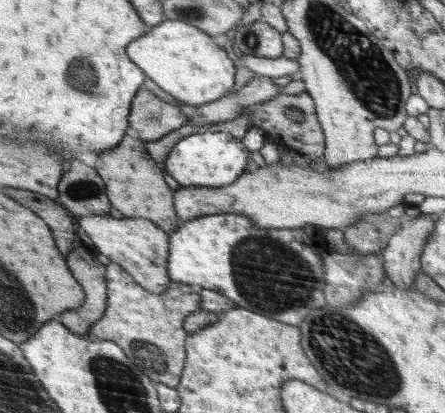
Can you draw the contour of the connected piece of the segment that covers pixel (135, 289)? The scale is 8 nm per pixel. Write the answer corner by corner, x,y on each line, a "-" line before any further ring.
108,265
108,305
106,315
90,330
88,337
93,341
114,340
134,359
137,365
155,383
176,387
181,382
181,373
186,359
186,342
189,333
184,327
185,319
201,307
198,289
186,283
171,281
164,293
158,295
146,291
133,276
121,266

